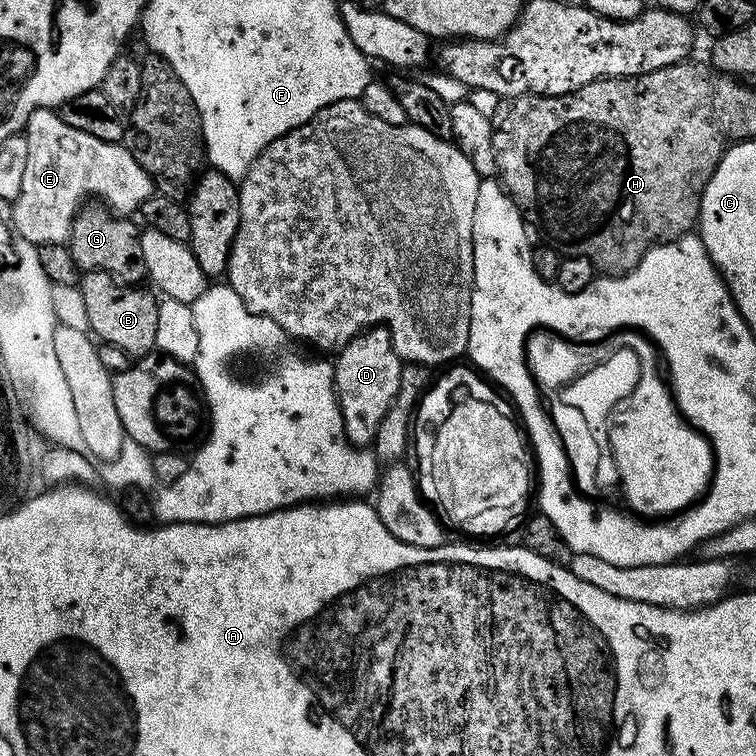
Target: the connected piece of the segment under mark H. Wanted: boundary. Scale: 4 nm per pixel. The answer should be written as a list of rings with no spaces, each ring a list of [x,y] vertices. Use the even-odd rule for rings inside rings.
[[[692,63],[671,64],[662,70],[654,70],[641,76],[609,76],[607,80],[595,80],[584,84],[577,92],[567,92],[565,96],[529,94],[501,99],[500,105],[492,115],[492,137],[499,183],[508,197],[515,202],[516,209],[525,221],[533,229],[536,227],[538,231],[545,232],[549,236],[547,239],[561,253],[570,258],[587,260],[597,273],[623,276],[625,272],[638,266],[638,262],[649,248],[654,248],[657,244],[668,244],[680,236],[689,235],[697,227],[704,187],[710,182],[718,162],[724,156],[726,140],[720,135],[720,127],[712,110],[714,78],[712,74],[708,74],[709,65]]]

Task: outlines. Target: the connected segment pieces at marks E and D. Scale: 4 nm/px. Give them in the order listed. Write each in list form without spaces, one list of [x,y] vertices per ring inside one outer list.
[[[39,108],[26,125],[26,170],[20,197],[11,201],[16,236],[34,245],[62,244],[71,237],[72,221],[87,196],[101,196],[113,213],[132,214],[154,196],[154,181],[123,143],[111,144],[62,122],[59,111]]]
[[[383,326],[365,328],[334,356],[336,401],[342,414],[344,433],[357,446],[373,443],[379,423],[398,394],[404,364],[392,348],[392,335]]]

